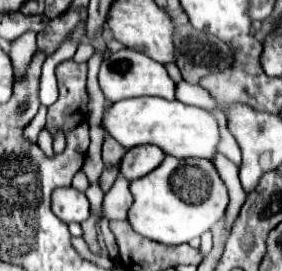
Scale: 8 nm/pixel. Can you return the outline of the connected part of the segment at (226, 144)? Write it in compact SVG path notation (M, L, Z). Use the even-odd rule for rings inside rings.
M211 110L210 112L214 114L220 125L221 140L218 145L218 151L240 167L242 163L242 153L233 135L228 130L226 117L224 117L224 114L220 111Z

